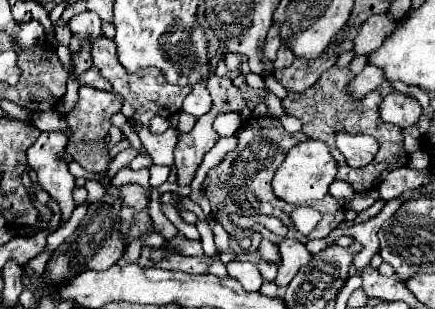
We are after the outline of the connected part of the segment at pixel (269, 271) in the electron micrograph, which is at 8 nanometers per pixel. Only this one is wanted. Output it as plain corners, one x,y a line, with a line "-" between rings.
258,250
252,252
252,254
240,254
240,260
250,260
250,262
254,262
254,264
258,266
258,270
260,270
264,282
272,282
272,280
276,278
276,274
278,274
278,266
276,266
276,264
262,262
262,260
258,258

